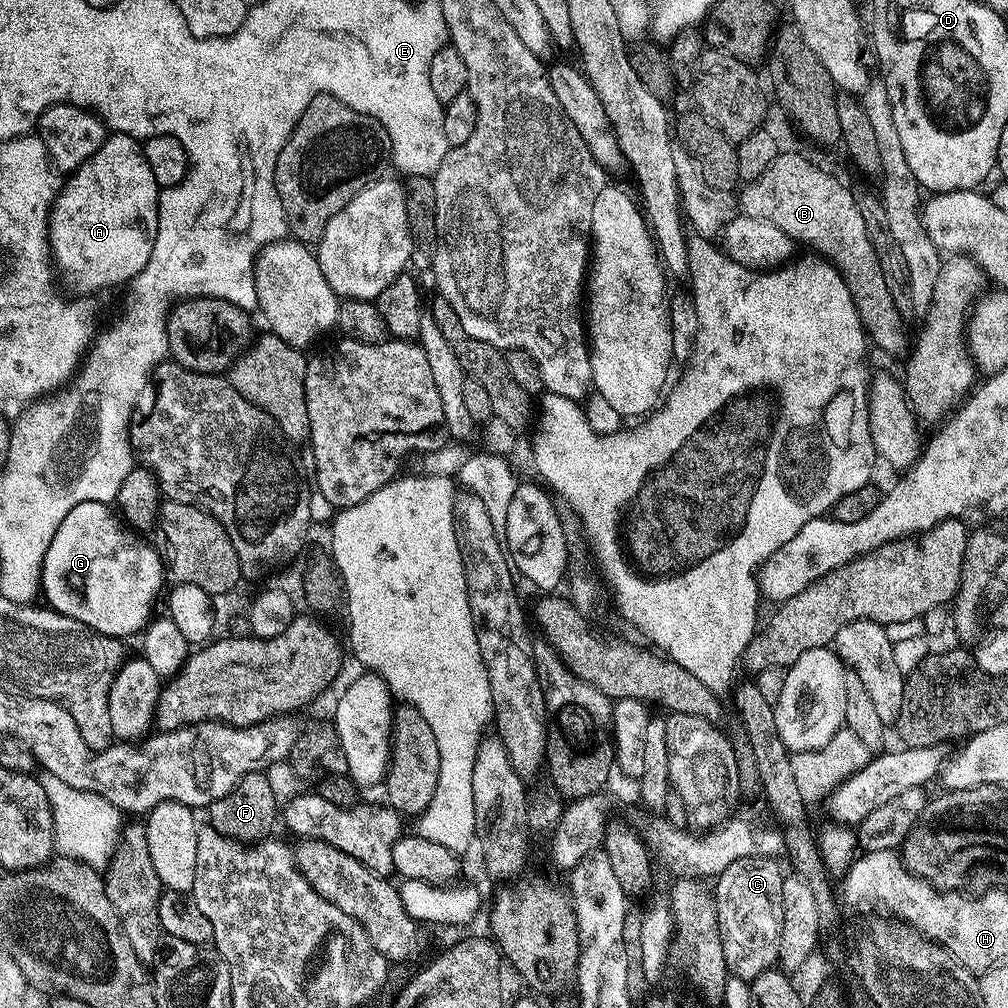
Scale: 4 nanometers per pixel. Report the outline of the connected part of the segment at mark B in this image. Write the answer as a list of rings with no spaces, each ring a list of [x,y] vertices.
[[[784,150],[774,158],[774,162],[770,162],[770,166],[766,170],[762,170],[762,174],[758,174],[758,178],[747,181],[739,189],[739,192],[738,208],[743,215],[754,218],[758,222],[770,222],[770,226],[778,226],[778,230],[785,232],[793,242],[805,240],[812,247],[809,249],[813,253],[830,260],[833,266],[840,271],[850,294],[856,302],[856,309],[864,322],[868,339],[875,347],[877,344],[884,352],[900,352],[903,350],[904,336],[900,333],[902,321],[899,318],[898,311],[895,310],[890,294],[886,290],[886,283],[882,276],[882,269],[878,264],[878,257],[870,244],[870,238],[867,237],[866,222],[861,205],[856,205],[855,198],[834,177],[819,172],[808,161],[803,160],[798,153]]]

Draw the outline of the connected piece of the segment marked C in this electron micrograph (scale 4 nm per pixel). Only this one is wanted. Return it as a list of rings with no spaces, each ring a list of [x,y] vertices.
[[[764,855],[738,858],[738,862],[730,862],[714,880],[718,930],[726,966],[731,975],[749,982],[777,967],[782,942],[782,882],[786,872],[780,869],[778,861]]]

